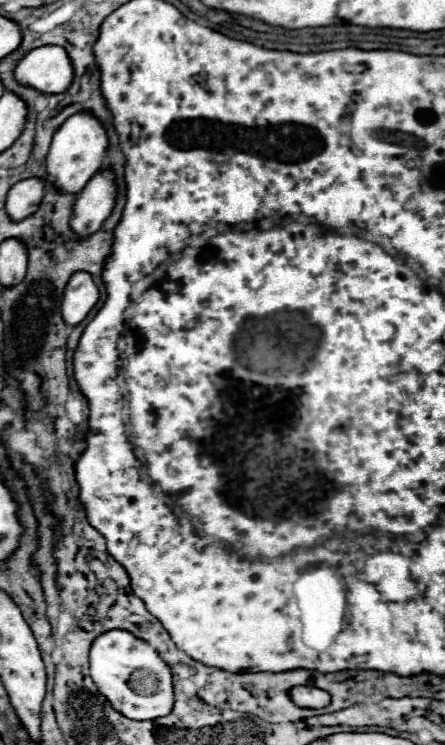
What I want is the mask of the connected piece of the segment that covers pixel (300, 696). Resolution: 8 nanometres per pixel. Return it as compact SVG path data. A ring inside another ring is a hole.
M295 686L289 690L289 698L299 708L325 708L331 702L331 696L315 686Z

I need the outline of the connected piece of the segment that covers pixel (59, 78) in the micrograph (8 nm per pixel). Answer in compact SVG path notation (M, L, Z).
M39 46L17 62L13 76L43 94L61 94L73 80L73 66L61 46Z

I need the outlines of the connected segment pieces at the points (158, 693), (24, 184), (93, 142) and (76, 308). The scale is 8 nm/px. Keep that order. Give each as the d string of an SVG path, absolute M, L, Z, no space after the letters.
M109 630L109 632L101 634L91 646L89 666L91 666L91 678L93 678L95 686L107 700L111 700L111 706L119 714L123 714L131 720L153 720L159 716L167 716L171 712L171 708L173 708L173 676L171 676L169 666L147 642L141 642L141 638L135 638L131 632Z
M27 178L11 186L5 198L5 212L13 222L19 222L39 208L43 198L43 182L39 178Z
M75 114L65 120L65 124L55 132L49 154L45 158L47 174L53 178L53 186L65 194L79 194L83 186L101 170L103 156L107 150L107 132L103 124L93 118L93 114Z
M85 272L73 274L73 278L65 286L61 302L61 316L65 324L77 326L97 304L97 300L99 300L99 290L95 282L89 278L89 274Z

